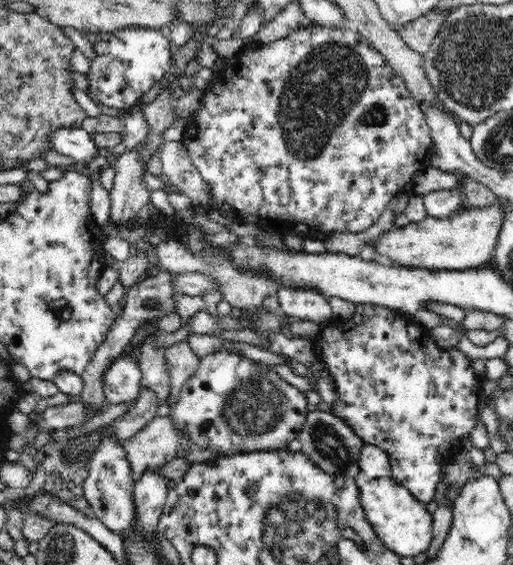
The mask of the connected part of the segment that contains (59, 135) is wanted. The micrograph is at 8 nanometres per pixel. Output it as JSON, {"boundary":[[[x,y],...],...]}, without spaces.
{"boundary":[[[61,128],[52,137],[53,150],[73,158],[75,162],[89,162],[101,155],[99,148],[95,146],[91,134],[82,128]]]}

